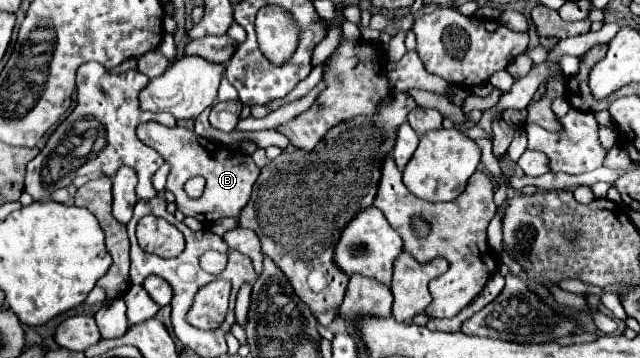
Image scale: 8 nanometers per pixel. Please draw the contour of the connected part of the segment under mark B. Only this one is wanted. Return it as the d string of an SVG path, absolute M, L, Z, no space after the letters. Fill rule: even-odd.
M147 122L137 128L137 136L147 146L155 148L171 164L171 172L167 178L167 190L173 192L177 210L181 210L185 216L193 216L201 222L215 222L215 220L227 218L227 216L237 218L241 208L249 202L253 184L259 176L259 168L255 166L255 162L249 154L245 154L241 150L229 150L223 144L201 138L193 130L187 130L185 126L167 128L159 122ZM193 176L207 178L205 192L199 200L189 198L183 190L183 184Z

